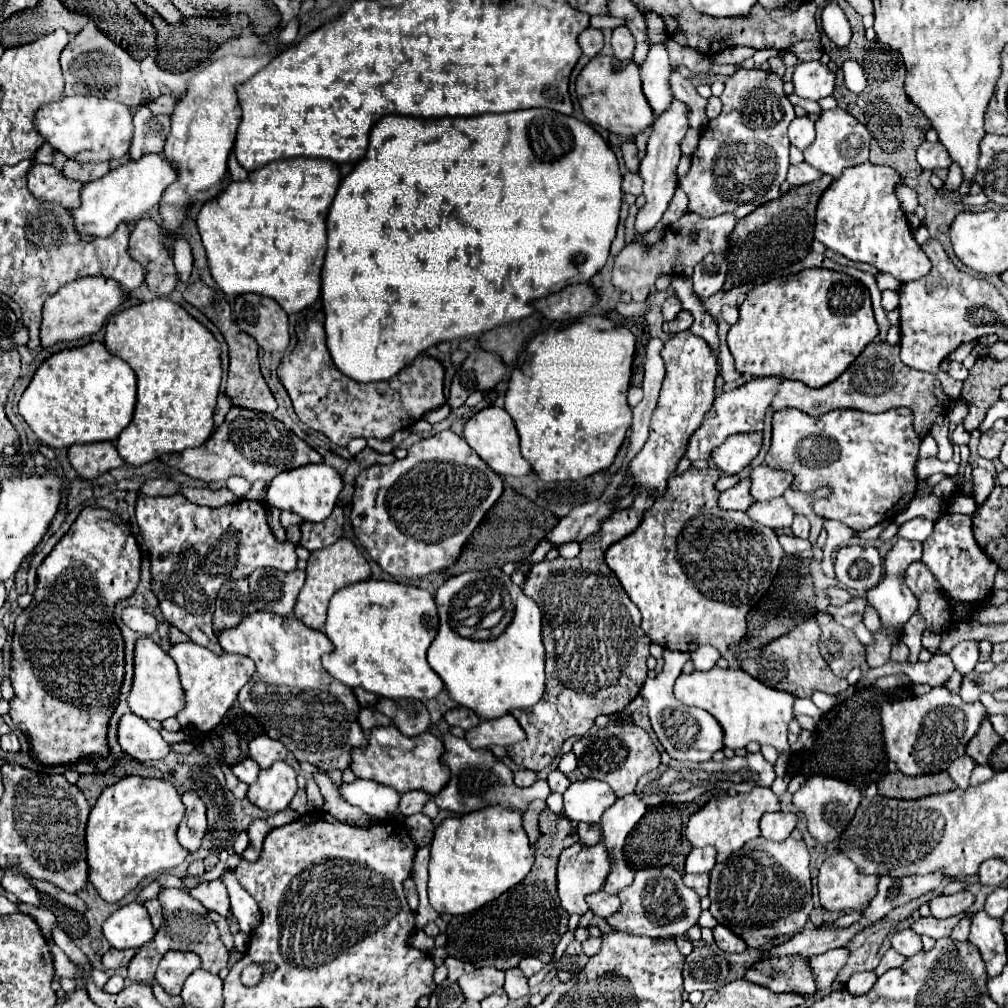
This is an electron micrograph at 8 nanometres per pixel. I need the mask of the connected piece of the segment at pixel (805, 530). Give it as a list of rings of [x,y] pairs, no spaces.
[[[795,516],[793,526],[791,526],[791,532],[793,532],[793,536],[805,540],[809,536],[809,520],[805,516]]]

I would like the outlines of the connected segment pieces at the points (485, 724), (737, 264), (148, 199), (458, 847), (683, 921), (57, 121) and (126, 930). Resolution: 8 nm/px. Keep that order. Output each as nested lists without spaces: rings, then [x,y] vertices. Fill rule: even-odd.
[[[505,714],[493,720],[481,720],[477,728],[465,732],[465,740],[471,748],[489,748],[491,744],[511,746],[525,740],[525,732],[511,714]]]
[[[823,176],[813,184],[791,188],[781,200],[763,204],[749,216],[737,220],[735,230],[729,240],[727,254],[727,278],[723,292],[749,284],[749,282],[769,282],[779,276],[791,276],[805,268],[825,266],[825,256],[813,256],[813,230],[815,230],[815,206],[821,194],[831,184],[831,176]]]
[[[145,154],[139,160],[129,160],[115,170],[109,170],[103,178],[85,184],[81,192],[81,208],[71,210],[77,230],[83,232],[85,240],[91,240],[93,236],[111,236],[121,222],[133,224],[149,212],[151,206],[163,198],[163,192],[177,180],[177,176],[177,168],[161,154]]]
[[[489,806],[477,812],[471,812],[463,818],[443,820],[433,834],[431,842],[431,862],[429,862],[429,902],[439,914],[467,914],[487,902],[499,898],[503,892],[519,884],[533,866],[533,850],[527,840],[527,834],[521,826],[521,814],[505,810],[501,806]]]
[[[671,866],[639,870],[633,884],[619,892],[619,898],[621,908],[617,916],[609,920],[609,924],[627,934],[639,934],[649,938],[681,938],[691,926],[697,924],[701,914],[699,894],[685,886],[681,874]]]
[[[69,96],[41,108],[35,116],[35,128],[55,150],[77,162],[119,160],[129,152],[133,124],[131,110],[119,102],[97,96]]]
[[[131,902],[115,910],[105,920],[103,936],[113,948],[125,950],[125,948],[141,948],[155,936],[155,932],[149,914],[145,912],[145,906]]]

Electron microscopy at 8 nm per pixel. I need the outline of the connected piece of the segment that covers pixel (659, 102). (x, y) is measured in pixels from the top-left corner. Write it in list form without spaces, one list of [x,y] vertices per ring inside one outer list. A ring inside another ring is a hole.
[[[653,44],[649,48],[649,54],[643,64],[639,64],[641,80],[643,80],[643,92],[655,112],[659,116],[667,106],[673,94],[669,92],[669,72],[671,72],[671,60],[665,44]]]

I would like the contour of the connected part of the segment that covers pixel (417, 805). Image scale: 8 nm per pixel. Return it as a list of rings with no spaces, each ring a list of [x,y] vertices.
[[[411,790],[411,792],[405,792],[401,794],[401,812],[405,816],[413,816],[417,812],[423,810],[423,806],[431,800],[431,796],[423,790]]]

